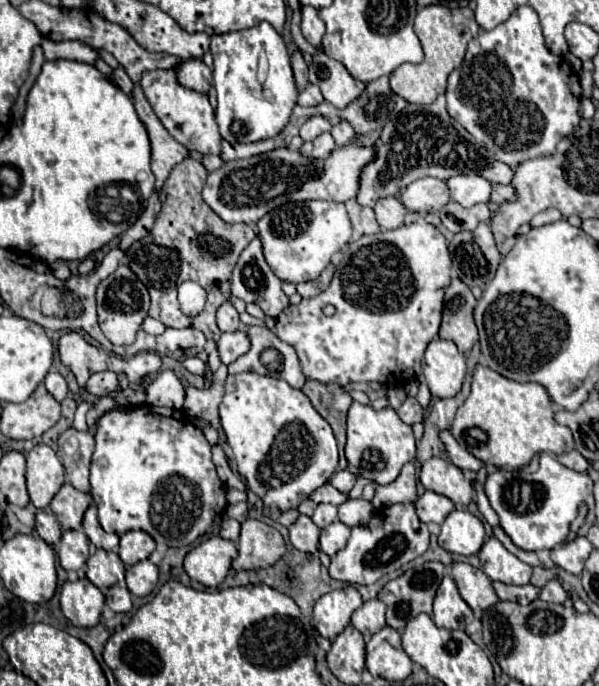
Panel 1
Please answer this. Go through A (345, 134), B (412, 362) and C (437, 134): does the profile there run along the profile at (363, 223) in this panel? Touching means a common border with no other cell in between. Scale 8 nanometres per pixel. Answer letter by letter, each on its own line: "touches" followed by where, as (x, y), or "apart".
A: apart
B: touches (368, 234)
C: touches (362, 205)

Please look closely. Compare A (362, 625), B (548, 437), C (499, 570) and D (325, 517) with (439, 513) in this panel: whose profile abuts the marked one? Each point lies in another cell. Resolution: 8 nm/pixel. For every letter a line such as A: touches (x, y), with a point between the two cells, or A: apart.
A: apart
B: apart
C: apart
D: apart

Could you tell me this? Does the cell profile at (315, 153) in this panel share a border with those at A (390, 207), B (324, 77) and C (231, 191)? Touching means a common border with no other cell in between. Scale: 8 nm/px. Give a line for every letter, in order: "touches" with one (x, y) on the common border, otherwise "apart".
A: apart
B: apart
C: touches (316, 159)

